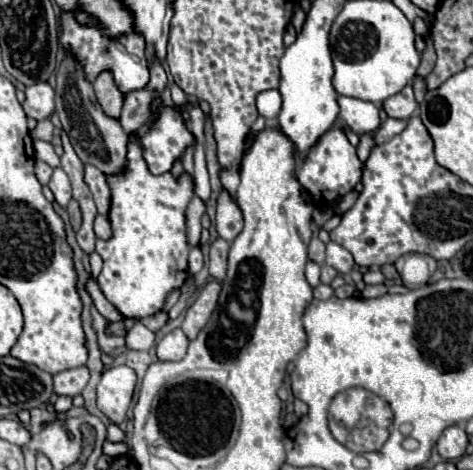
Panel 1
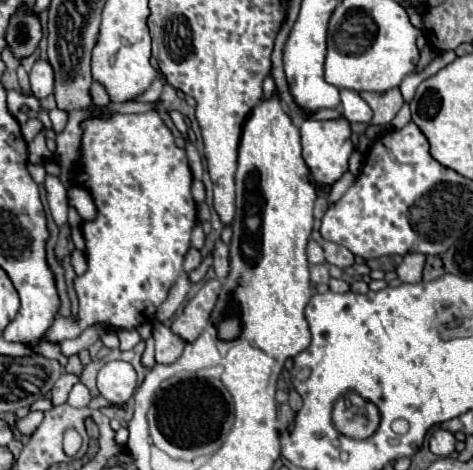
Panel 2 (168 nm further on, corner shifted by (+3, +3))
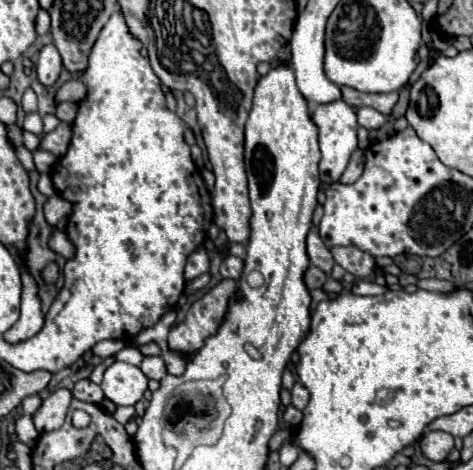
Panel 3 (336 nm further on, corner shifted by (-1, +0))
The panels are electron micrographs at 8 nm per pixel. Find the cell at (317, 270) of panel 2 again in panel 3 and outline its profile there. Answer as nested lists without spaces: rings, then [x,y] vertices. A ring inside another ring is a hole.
[[[310,266],[310,268],[306,270],[306,274],[304,274],[304,282],[306,282],[306,286],[308,286],[310,290],[322,288],[326,280],[328,280],[328,274],[322,272],[322,270],[316,268],[316,266]]]

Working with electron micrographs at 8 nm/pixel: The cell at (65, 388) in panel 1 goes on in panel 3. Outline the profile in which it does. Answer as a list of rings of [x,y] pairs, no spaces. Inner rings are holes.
[[[58,388],[54,390],[38,408],[38,412],[34,414],[34,426],[38,432],[50,432],[60,428],[60,424],[64,424],[68,408],[70,408],[70,400],[72,400],[72,392],[68,388]]]

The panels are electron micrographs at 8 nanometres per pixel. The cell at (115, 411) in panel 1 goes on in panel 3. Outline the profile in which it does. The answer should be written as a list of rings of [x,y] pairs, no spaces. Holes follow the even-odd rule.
[[[114,362],[104,372],[104,380],[100,388],[104,396],[110,398],[114,404],[134,406],[144,396],[148,388],[148,380],[140,368],[126,362]]]

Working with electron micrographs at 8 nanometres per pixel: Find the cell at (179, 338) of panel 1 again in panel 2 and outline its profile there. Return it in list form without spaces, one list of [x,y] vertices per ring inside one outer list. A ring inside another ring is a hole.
[[[152,323],[152,337],[156,341],[156,363],[172,363],[180,357],[184,349],[184,341],[174,335],[164,323]]]

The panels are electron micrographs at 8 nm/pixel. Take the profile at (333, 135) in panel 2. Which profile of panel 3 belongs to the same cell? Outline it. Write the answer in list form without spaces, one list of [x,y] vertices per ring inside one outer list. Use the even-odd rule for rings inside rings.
[[[336,100],[332,104],[320,104],[314,110],[312,120],[318,126],[318,142],[320,142],[320,152],[322,152],[320,180],[326,182],[326,184],[334,184],[334,182],[338,182],[338,178],[342,176],[342,172],[346,170],[350,154],[358,146],[358,138],[356,138],[356,130],[358,130],[356,112],[344,100]]]

